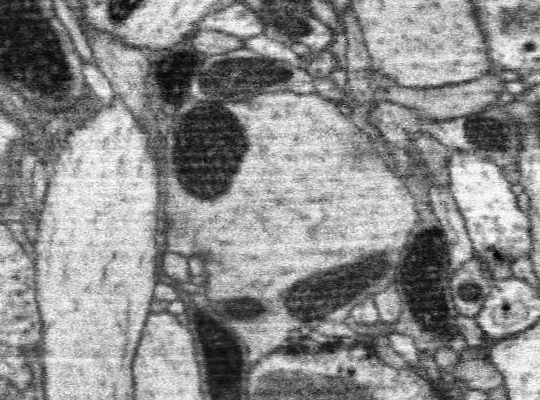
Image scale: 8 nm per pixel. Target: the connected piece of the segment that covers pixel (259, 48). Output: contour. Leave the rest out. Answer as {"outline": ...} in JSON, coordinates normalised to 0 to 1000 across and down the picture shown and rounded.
{"outline":[[[491,85],[450,98],[450,118],[469,125],[485,140],[498,143],[504,150],[531,155],[546,170],[570,170],[578,148],[557,145],[539,118],[526,113],[515,100],[498,95]]]}

